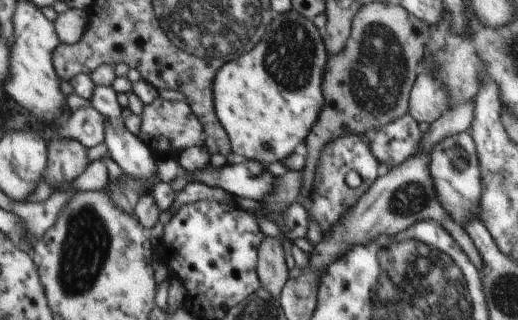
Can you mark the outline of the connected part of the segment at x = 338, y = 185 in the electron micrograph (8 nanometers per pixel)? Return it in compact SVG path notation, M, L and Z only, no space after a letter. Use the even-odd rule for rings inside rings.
M350 134L342 138L336 138L326 145L318 162L312 193L310 195L311 208L309 221L314 220L322 229L323 237L326 232L342 217L342 214L353 206L362 194L374 183L374 180L382 173L379 161L372 155L369 146L370 141L365 135ZM350 171L357 171L362 183L357 188L350 188L346 184L346 175Z

